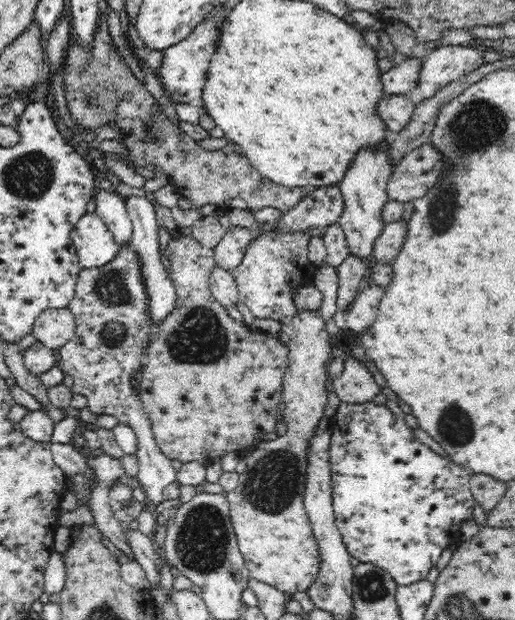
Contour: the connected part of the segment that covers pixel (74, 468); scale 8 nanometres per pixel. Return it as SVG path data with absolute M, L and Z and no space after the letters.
M51 444L54 462L63 470L67 477L81 474L86 478L86 485L92 489L95 481L95 469L88 464L88 458L84 458L75 450L73 444Z

